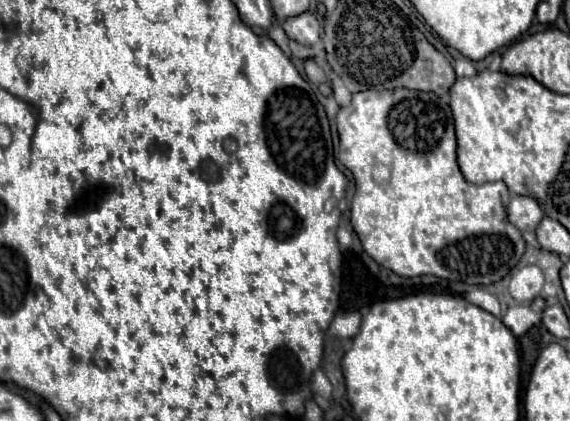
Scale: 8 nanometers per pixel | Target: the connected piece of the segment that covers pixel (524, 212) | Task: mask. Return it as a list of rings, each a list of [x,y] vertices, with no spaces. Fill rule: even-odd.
[[[515,195],[507,207],[507,215],[509,221],[521,229],[521,231],[533,231],[539,221],[543,219],[543,209],[539,207],[539,203],[533,197],[525,197],[525,195]]]

